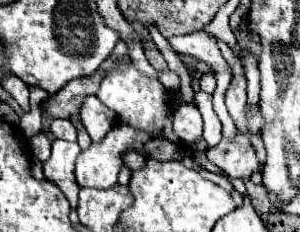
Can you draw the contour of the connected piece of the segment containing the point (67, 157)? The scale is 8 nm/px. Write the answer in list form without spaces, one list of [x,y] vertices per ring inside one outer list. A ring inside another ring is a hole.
[[[54,141],[52,143],[52,157],[44,163],[46,179],[56,183],[62,193],[66,195],[70,205],[76,207],[78,199],[78,183],[74,181],[74,161],[80,153],[80,147],[76,141]]]

